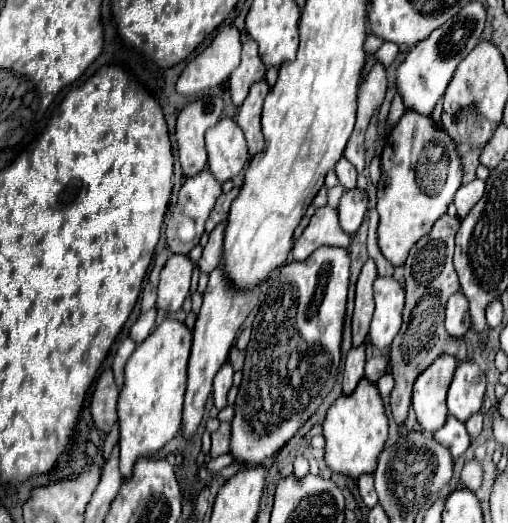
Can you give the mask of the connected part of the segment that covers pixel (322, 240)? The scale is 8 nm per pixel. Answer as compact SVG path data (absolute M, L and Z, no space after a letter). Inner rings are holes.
M320 207L312 215L304 233L296 239L292 257L294 261L304 261L314 249L328 245L328 247L344 247L348 249L352 243L352 235L346 233L338 223L338 213L332 207Z

